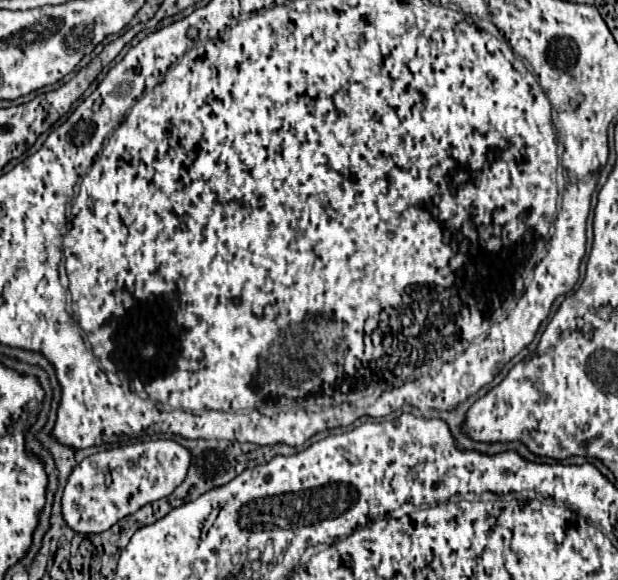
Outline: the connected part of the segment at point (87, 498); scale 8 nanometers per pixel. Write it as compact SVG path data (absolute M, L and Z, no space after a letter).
M157 439L99 451L73 467L61 497L61 515L77 533L103 533L143 505L167 497L187 473L191 455L175 441Z

